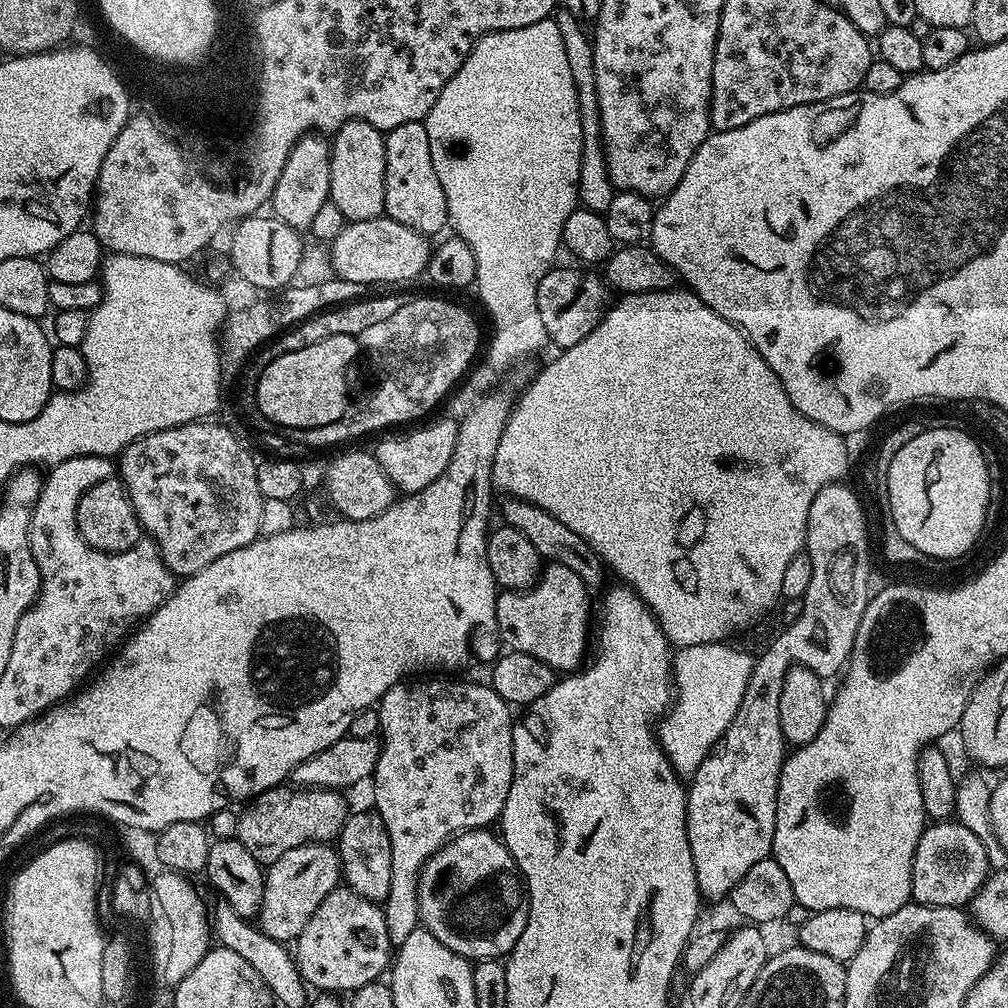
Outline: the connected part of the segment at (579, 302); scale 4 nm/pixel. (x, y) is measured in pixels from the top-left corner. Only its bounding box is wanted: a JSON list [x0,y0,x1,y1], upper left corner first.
[538,266,610,350]

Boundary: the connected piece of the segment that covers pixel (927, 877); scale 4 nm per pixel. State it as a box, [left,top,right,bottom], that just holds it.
[912,818,990,908]

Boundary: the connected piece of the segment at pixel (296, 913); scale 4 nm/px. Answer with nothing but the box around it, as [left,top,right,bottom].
[258,842,341,942]

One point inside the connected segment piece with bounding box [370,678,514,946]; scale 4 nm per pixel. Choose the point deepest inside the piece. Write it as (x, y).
(445, 766)

